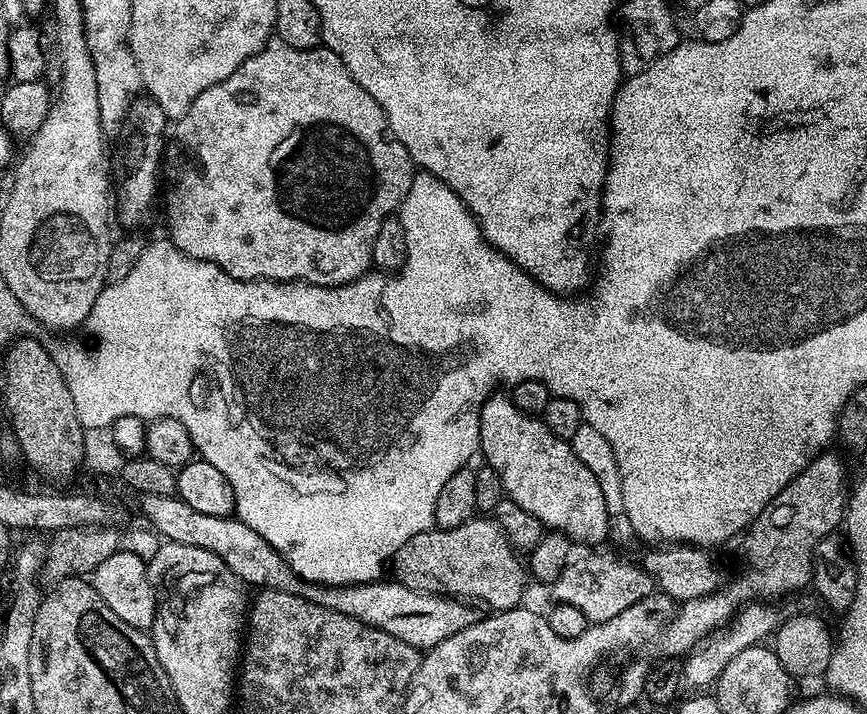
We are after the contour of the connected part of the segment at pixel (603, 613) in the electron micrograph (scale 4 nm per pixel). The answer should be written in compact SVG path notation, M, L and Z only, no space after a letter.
M584 556L573 559L562 570L562 574L551 585L550 592L562 604L578 606L578 610L592 624L603 624L604 621L621 614L622 610L634 606L642 599L653 595L654 581L639 563L631 564L628 560L619 560L616 556Z

